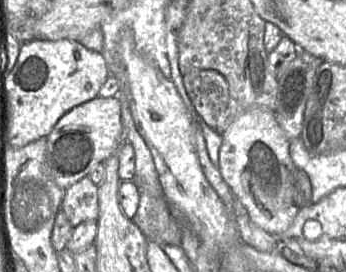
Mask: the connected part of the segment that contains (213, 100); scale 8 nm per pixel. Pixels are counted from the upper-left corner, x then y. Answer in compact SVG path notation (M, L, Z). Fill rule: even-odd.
M199 69L182 77L185 90L196 113L213 129L229 102L226 78L212 69Z

